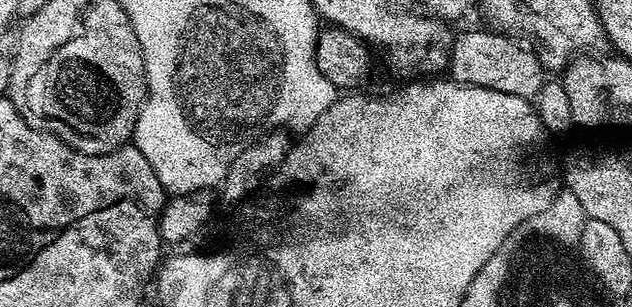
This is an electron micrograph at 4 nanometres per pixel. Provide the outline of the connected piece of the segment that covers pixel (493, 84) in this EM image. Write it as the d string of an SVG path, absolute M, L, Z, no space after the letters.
M469 29L466 33L458 32L454 36L448 76L460 85L487 87L491 91L519 95L523 100L532 102L547 79L546 70L541 68L541 60L537 58L536 52L512 36L485 29Z

